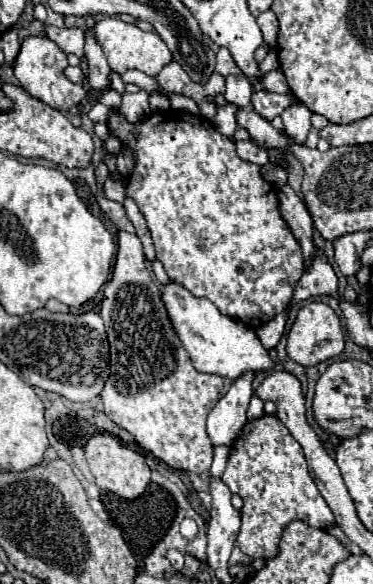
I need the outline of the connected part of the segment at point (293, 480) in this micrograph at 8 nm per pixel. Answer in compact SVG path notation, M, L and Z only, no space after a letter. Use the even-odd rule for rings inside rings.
M275 415L247 421L239 439L231 445L227 469L221 479L231 493L237 493L243 499L237 545L251 559L275 557L283 527L295 519L305 521L315 529L329 529L335 525L329 505L311 479L301 445Z

